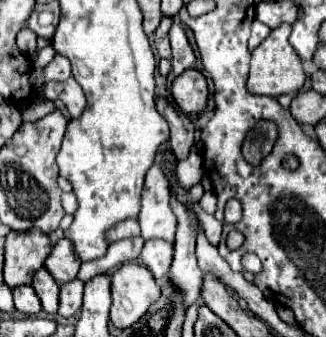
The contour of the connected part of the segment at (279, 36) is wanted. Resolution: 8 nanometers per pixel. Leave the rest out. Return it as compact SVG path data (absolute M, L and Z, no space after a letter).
M284 23L270 31L270 35L252 51L250 61L250 77L248 77L248 91L254 95L270 95L280 97L284 93L296 93L302 89L306 81L306 73L302 69L302 59L294 51L294 47L288 43L290 25Z

